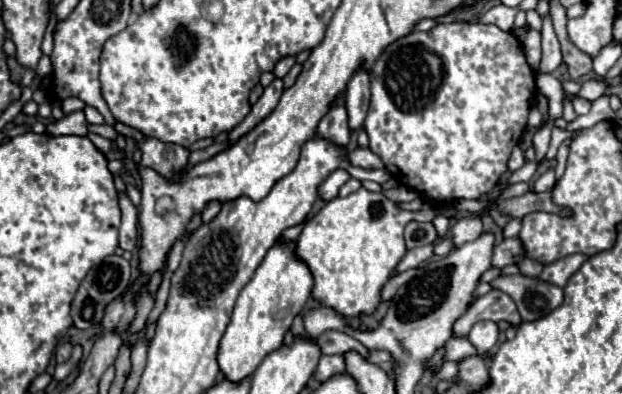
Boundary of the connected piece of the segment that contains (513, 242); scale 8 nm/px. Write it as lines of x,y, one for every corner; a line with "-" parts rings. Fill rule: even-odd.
509,238
509,240
503,240
495,246
495,252
491,256
491,266
503,268
507,264
517,264
523,258
525,258
525,252
523,252
521,242
517,238

